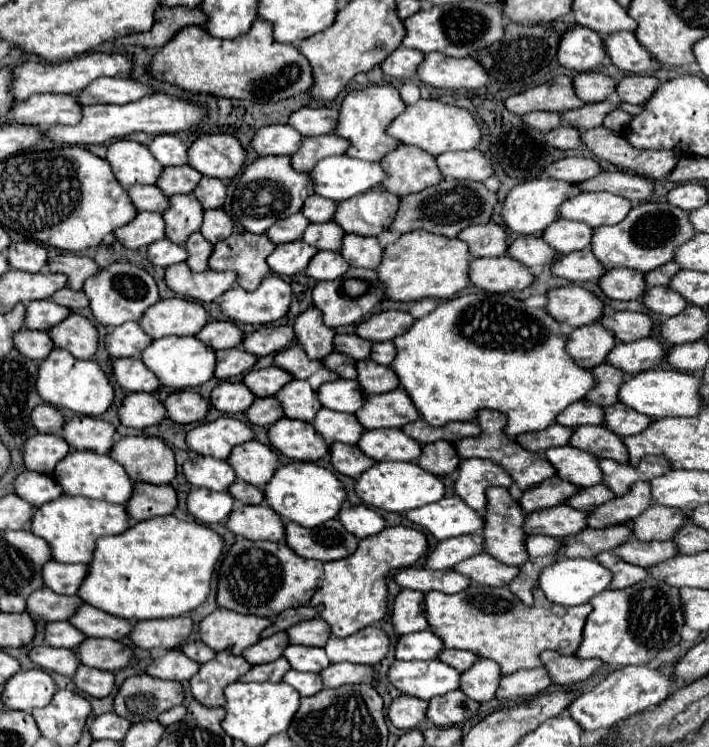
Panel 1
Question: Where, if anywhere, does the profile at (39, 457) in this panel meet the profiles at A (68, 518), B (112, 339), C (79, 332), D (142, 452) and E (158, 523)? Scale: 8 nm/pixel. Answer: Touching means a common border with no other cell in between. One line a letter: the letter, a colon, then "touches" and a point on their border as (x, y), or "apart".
A: apart
B: apart
C: apart
D: apart
E: apart

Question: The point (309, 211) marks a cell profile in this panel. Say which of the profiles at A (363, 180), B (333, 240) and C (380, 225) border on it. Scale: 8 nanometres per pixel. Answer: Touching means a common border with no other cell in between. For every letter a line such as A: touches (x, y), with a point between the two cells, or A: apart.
A: touches (325, 198)
B: touches (321, 222)
C: touches (334, 211)

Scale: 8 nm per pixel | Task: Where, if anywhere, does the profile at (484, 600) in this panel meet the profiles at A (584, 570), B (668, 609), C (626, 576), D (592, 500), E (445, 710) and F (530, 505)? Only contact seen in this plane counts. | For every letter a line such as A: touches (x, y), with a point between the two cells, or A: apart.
A: touches (556, 603)
B: touches (583, 627)
C: apart
D: apart
E: apart
F: apart

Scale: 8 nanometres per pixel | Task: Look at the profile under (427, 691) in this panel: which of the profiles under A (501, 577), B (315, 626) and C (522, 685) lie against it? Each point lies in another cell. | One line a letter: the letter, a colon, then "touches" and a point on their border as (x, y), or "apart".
A: apart
B: apart
C: apart

